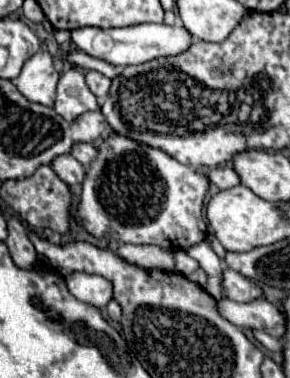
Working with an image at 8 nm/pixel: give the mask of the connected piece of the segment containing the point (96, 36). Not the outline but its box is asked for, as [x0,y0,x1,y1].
[71,23,191,67]

